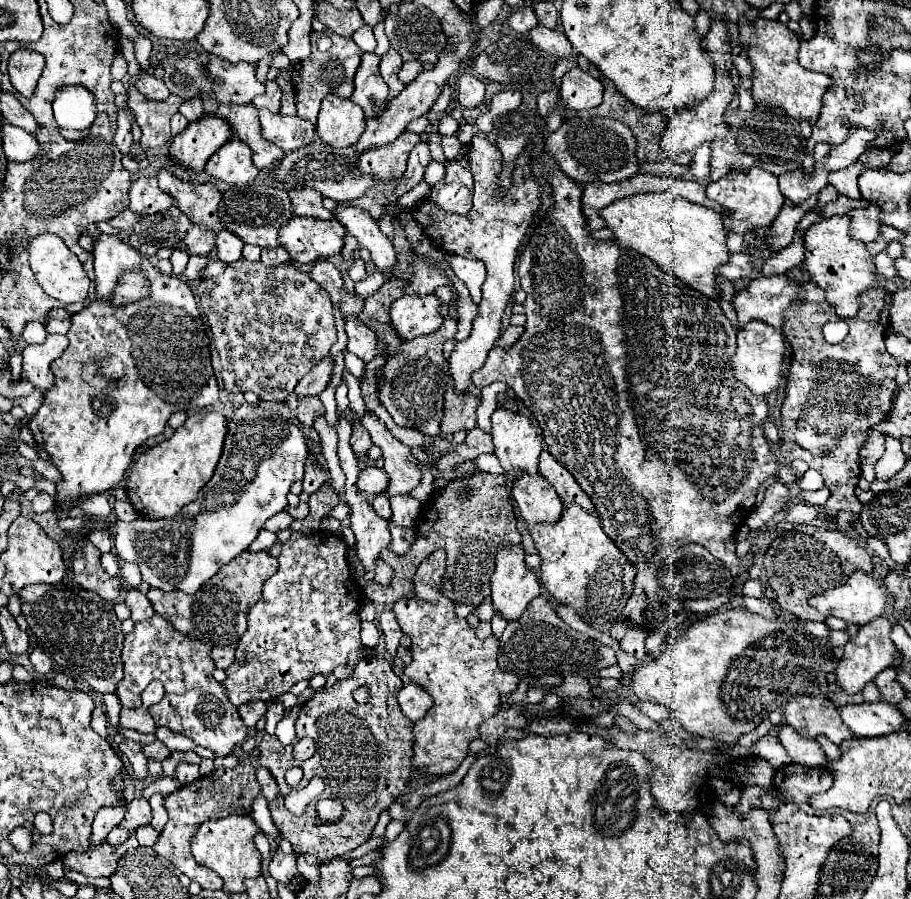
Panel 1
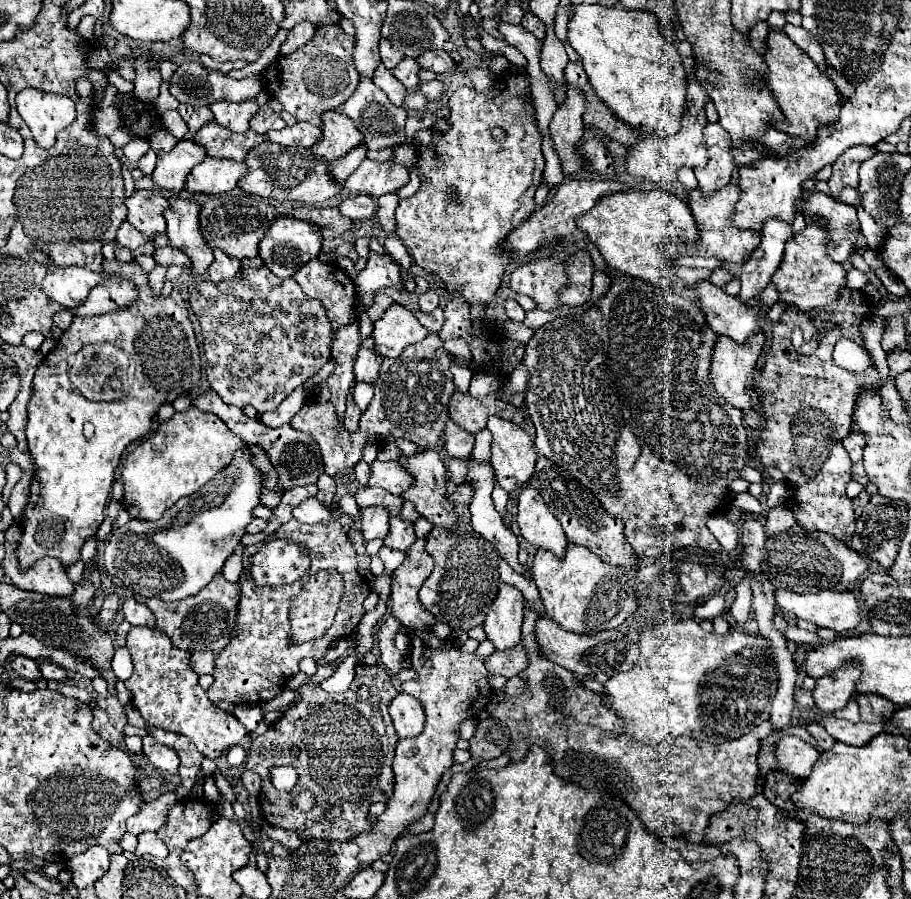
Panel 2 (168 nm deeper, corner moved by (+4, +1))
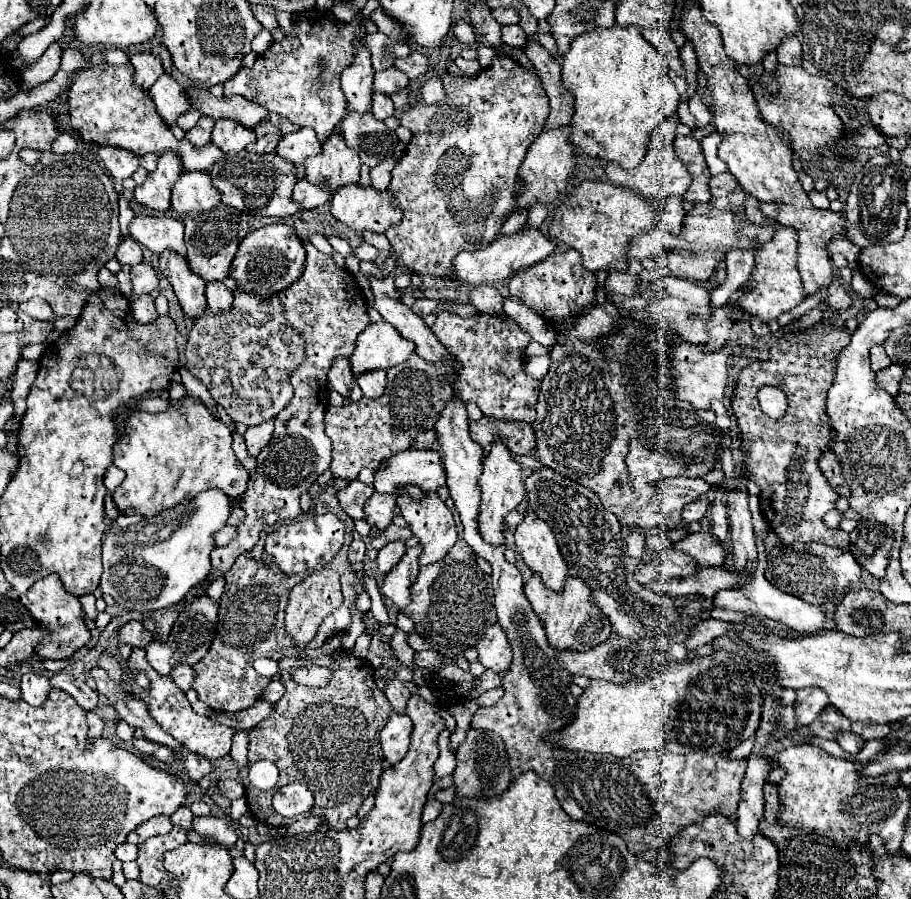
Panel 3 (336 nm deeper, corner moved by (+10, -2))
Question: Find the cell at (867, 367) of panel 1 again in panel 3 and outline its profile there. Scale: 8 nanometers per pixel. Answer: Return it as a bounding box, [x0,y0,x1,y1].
[733,308,851,548]

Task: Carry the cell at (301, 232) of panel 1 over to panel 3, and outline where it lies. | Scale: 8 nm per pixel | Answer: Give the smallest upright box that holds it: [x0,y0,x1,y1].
[231,224,305,296]

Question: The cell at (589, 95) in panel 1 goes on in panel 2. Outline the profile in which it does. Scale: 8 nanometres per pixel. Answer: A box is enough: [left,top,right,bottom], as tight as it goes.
[549,87,583,175]

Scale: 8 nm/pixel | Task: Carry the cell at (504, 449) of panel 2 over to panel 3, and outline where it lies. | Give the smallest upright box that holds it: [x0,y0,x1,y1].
[479,440,525,544]

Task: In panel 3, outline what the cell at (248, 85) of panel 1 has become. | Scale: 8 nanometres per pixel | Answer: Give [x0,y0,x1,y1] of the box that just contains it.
[211,118,255,154]

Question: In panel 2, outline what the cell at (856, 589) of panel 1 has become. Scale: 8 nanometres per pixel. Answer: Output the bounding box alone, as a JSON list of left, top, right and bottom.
[775,589,859,633]

